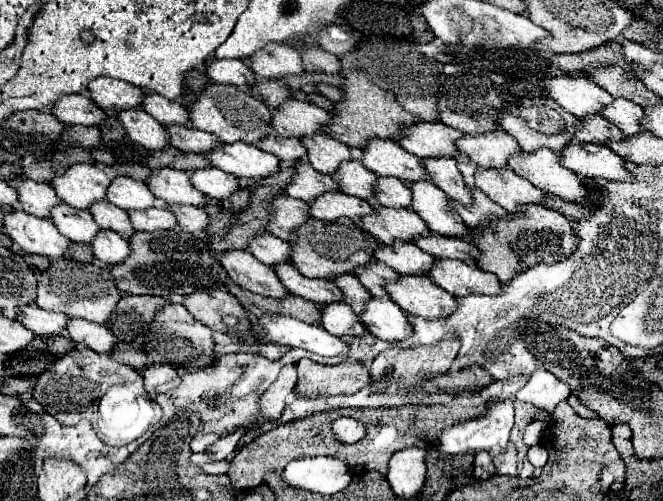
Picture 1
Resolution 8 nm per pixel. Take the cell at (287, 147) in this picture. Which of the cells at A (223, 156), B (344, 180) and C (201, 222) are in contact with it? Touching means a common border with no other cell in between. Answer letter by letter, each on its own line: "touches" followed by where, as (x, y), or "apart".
A: touches (269, 152)
B: apart
C: apart

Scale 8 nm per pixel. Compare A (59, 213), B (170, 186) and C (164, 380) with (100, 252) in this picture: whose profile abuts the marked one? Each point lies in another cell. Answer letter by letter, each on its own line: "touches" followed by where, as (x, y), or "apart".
A: touches (94, 237)
B: apart
C: apart

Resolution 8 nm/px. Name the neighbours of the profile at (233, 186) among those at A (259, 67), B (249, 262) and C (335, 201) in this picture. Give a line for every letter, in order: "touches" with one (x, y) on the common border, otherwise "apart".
A: apart
B: apart
C: apart

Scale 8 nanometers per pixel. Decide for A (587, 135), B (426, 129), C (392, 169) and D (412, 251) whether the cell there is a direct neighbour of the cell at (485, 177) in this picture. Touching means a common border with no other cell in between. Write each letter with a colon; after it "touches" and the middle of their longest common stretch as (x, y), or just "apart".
A: apart
B: apart
C: apart
D: apart

